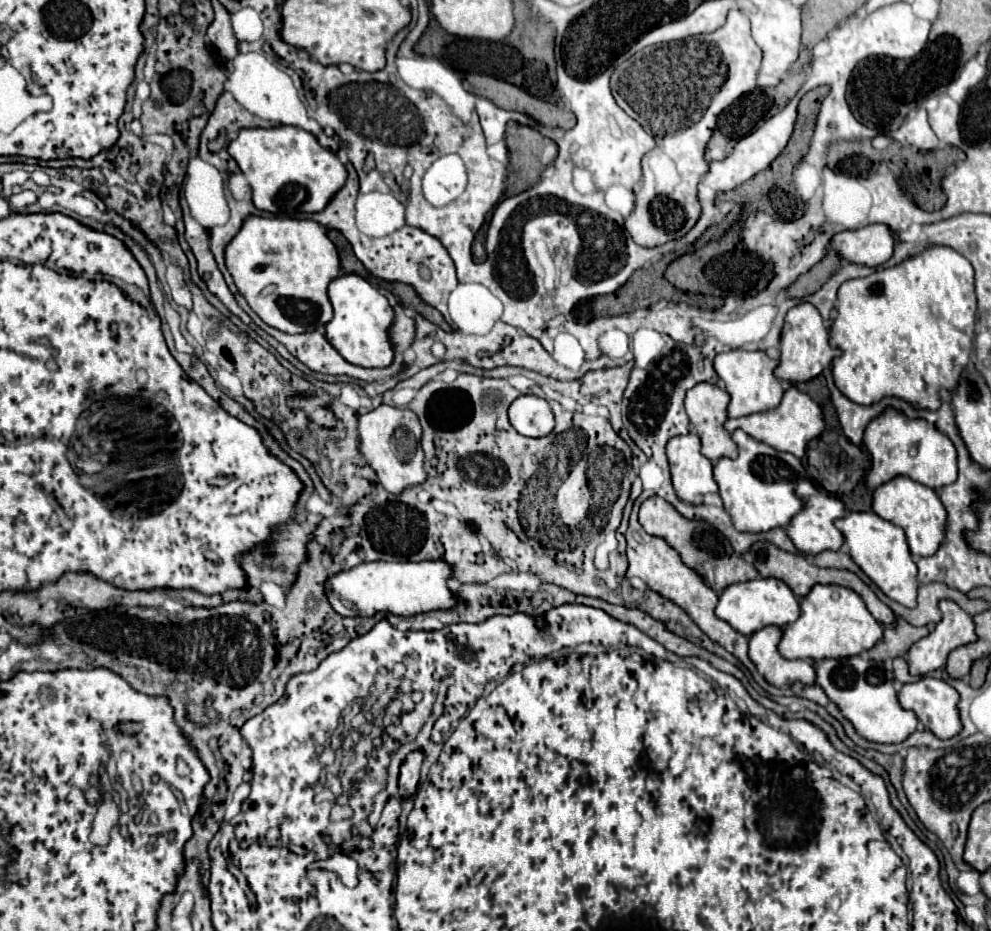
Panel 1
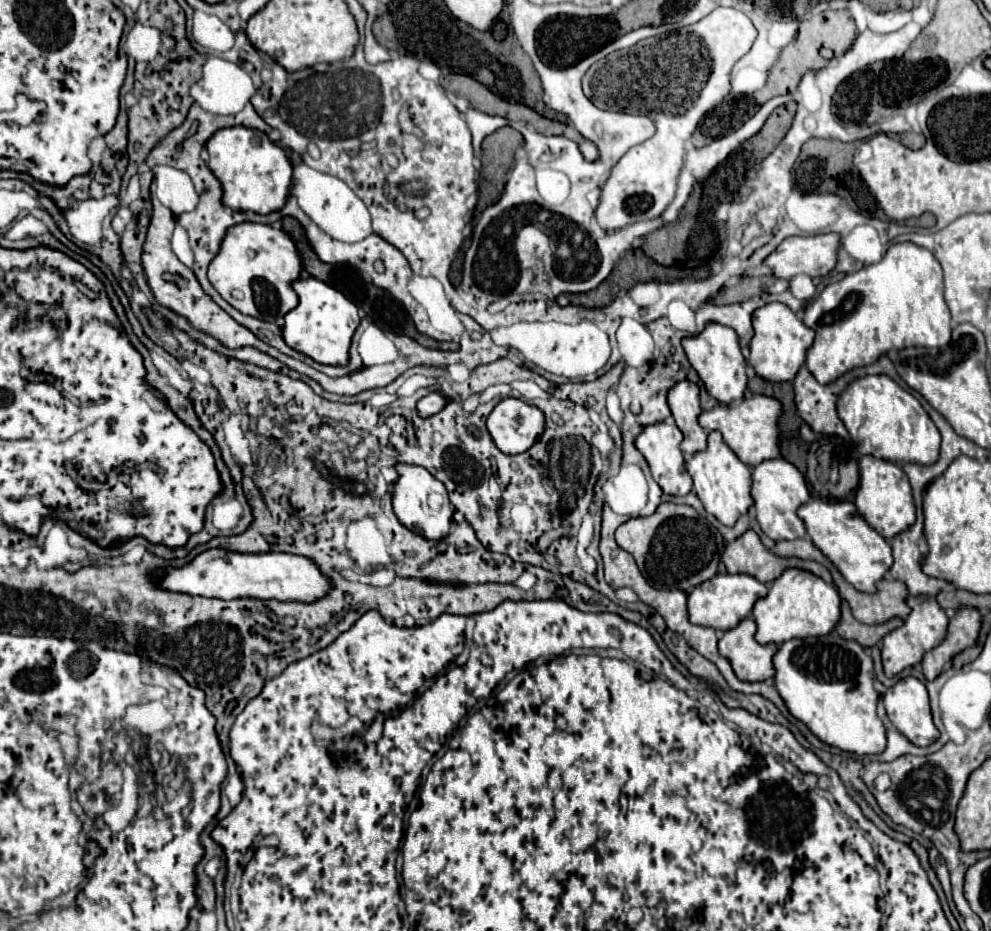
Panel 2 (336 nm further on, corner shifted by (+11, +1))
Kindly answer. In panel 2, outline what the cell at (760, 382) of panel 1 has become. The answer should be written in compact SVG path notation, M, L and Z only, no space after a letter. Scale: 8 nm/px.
M711 322L711 326L705 326L705 330L701 334L687 336L687 338L683 338L681 344L687 354L689 364L703 380L705 390L709 392L711 398L715 398L721 404L731 404L731 402L743 398L743 394L747 390L747 374L745 374L747 362L741 354L735 330L727 330L727 326L715 326L715 322Z

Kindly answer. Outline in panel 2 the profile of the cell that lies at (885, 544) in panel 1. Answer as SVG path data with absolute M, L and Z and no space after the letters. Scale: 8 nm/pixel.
M811 498L809 502L797 508L797 516L805 522L811 542L819 546L819 550L829 562L833 562L833 566L843 574L843 578L851 582L859 592L875 592L875 584L893 564L891 546L863 518L853 516L853 512L855 504L849 500L825 502L821 498Z

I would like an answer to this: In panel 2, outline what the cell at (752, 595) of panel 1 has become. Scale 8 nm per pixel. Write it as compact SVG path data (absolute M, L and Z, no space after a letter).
M717 574L715 578L699 584L687 598L687 612L689 622L699 626L709 626L715 630L731 630L735 628L743 618L751 614L753 604L767 594L767 586L753 576L745 574Z

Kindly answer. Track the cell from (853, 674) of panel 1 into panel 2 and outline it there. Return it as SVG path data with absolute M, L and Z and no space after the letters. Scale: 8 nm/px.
M835 632L825 636L793 638L779 646L773 656L773 666L775 688L787 710L821 742L857 756L881 754L887 748L885 728L875 712L879 694L873 686L873 660L863 646L839 638Z

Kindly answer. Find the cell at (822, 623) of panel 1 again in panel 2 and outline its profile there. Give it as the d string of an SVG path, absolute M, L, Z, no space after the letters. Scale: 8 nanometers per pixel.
M787 568L771 584L767 596L759 598L753 606L751 614L757 624L755 640L759 644L783 644L791 638L829 634L835 628L835 622L839 622L839 604L841 598L831 584L807 570Z

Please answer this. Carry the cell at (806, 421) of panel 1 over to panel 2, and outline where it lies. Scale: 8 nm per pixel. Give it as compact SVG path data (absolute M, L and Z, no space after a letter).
M749 394L745 400L735 402L735 404L717 404L715 408L701 412L699 416L699 426L707 432L719 430L723 434L725 444L735 452L739 460L743 460L747 466L757 466L763 460L771 460L779 456L779 428L777 420L781 416L781 404L775 398L769 396L759 396L759 394Z

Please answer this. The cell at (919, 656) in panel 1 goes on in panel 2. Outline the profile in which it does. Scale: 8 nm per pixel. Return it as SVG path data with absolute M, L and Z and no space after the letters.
M911 596L911 598L907 598L907 604L911 606L911 614L905 618L903 626L891 630L881 640L881 658L883 658L883 670L885 670L887 678L893 678L899 672L903 672L905 668L909 668L913 664L919 664L923 654L927 650L935 648L947 634L949 620L947 620L945 612L939 608L935 598Z

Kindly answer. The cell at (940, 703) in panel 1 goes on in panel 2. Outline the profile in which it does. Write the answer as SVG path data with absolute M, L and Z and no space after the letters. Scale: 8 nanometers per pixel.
M913 676L897 680L895 686L891 686L883 694L883 706L887 710L887 718L893 722L893 726L915 746L929 746L939 738L939 730L933 724L931 708L929 708L929 696L923 682L919 682Z

